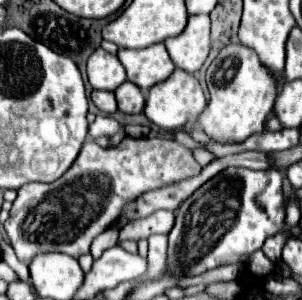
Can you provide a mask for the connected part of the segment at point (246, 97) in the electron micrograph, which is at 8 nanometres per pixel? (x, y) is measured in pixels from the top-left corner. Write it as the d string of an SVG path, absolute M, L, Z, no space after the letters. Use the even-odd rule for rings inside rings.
M244 44L224 46L206 70L206 84L210 102L200 114L198 124L208 136L212 136L220 144L228 144L244 142L248 136L264 130L264 122L274 108L280 82L276 80L276 76L272 76L272 72L268 72L268 68L260 64L252 48Z

